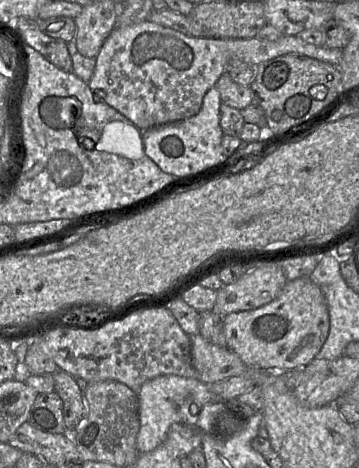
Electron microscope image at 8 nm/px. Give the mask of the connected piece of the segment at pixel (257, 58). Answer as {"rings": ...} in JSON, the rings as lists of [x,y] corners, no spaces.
{"rings":[[[145,20],[123,28],[115,27],[111,31],[96,57],[95,70],[88,85],[98,102],[105,102],[120,112],[139,130],[148,130],[197,115],[201,110],[205,94],[215,87],[231,60],[239,59],[252,66],[257,66],[262,62],[288,54],[303,55],[339,66],[343,49],[317,47],[303,42],[299,36],[282,36],[276,41],[266,41],[257,37],[248,39],[191,37]]]}

